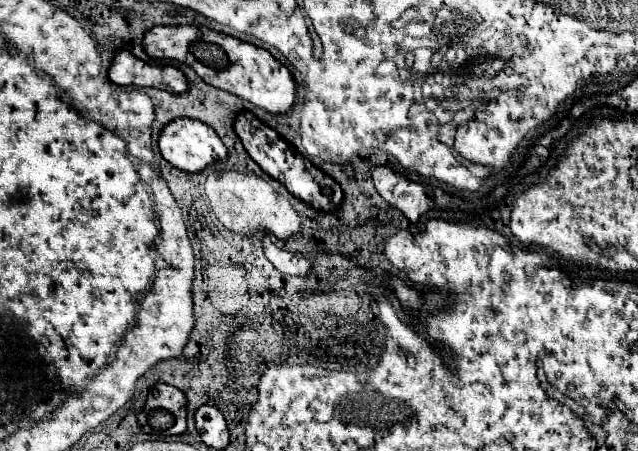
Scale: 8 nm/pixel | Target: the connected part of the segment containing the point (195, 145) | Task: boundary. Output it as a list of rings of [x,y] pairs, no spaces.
[[[193,118],[171,120],[159,134],[159,150],[169,164],[185,172],[201,172],[207,164],[227,158],[227,148],[223,146],[221,138],[215,134],[215,130]]]

